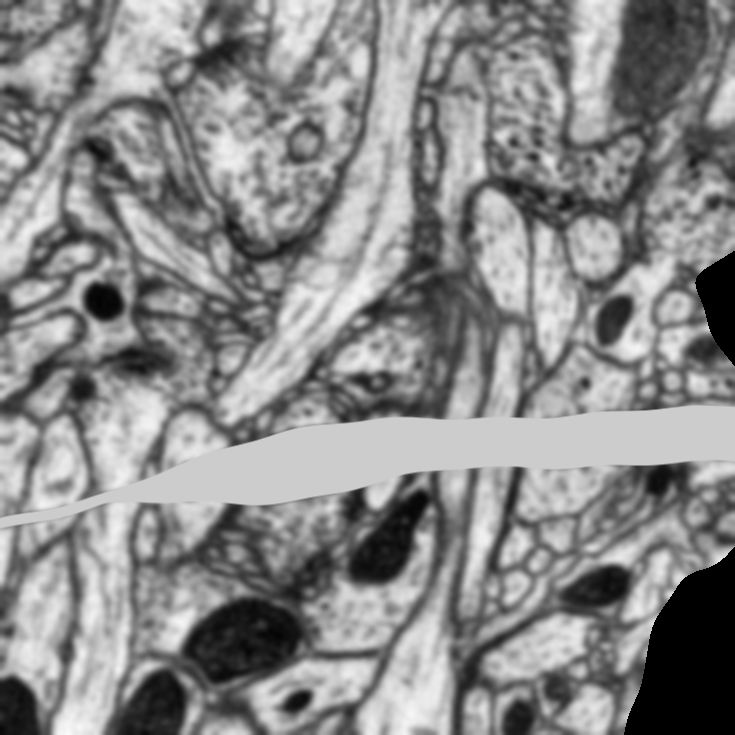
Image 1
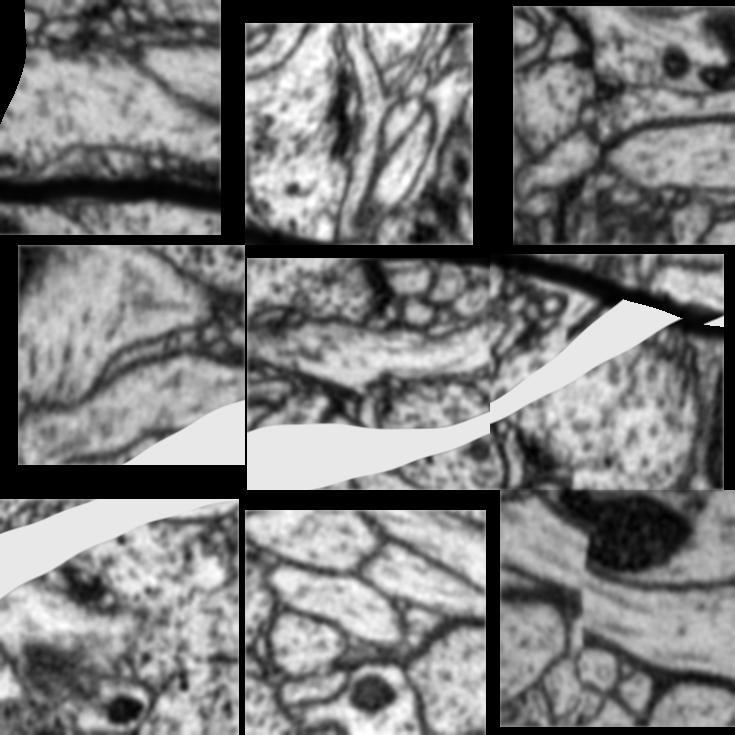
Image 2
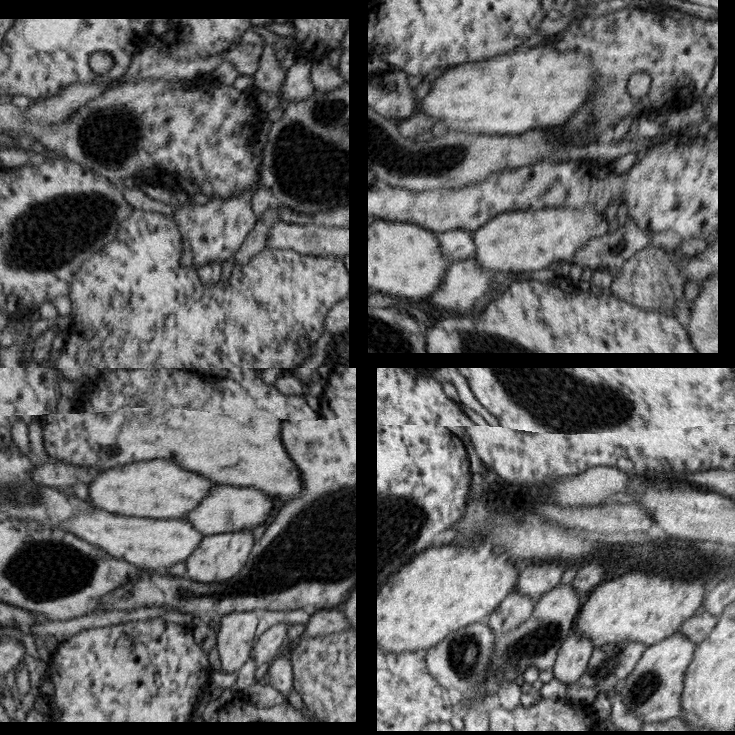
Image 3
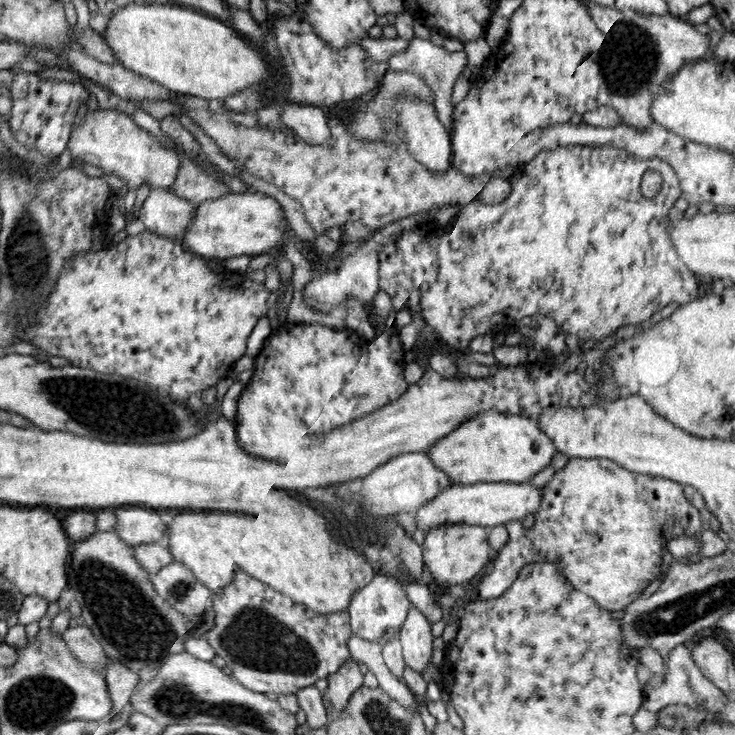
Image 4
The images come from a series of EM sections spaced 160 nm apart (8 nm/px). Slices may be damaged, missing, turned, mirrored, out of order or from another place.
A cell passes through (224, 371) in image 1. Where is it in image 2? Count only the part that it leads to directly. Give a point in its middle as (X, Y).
(475, 301)

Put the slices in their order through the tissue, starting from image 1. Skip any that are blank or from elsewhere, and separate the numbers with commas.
1, 2, 4, 3

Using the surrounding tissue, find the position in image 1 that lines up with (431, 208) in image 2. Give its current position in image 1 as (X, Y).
(129, 285)

